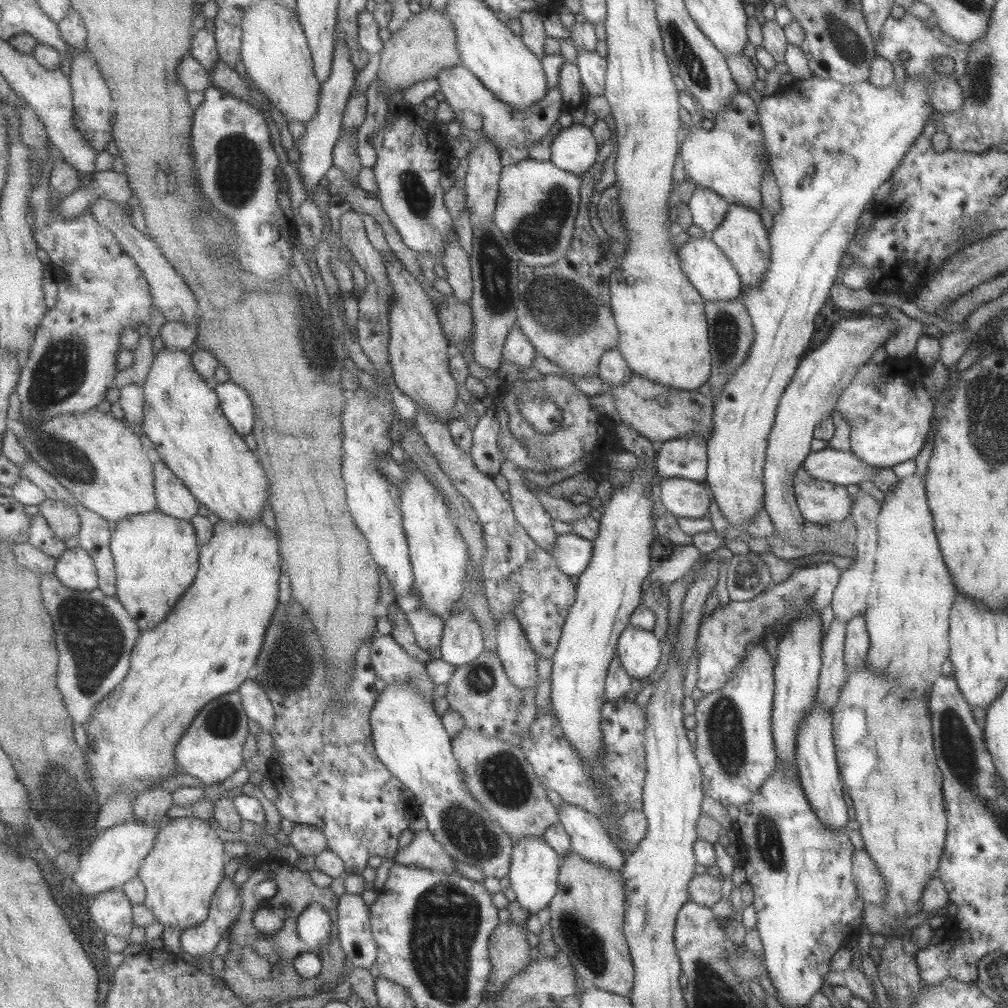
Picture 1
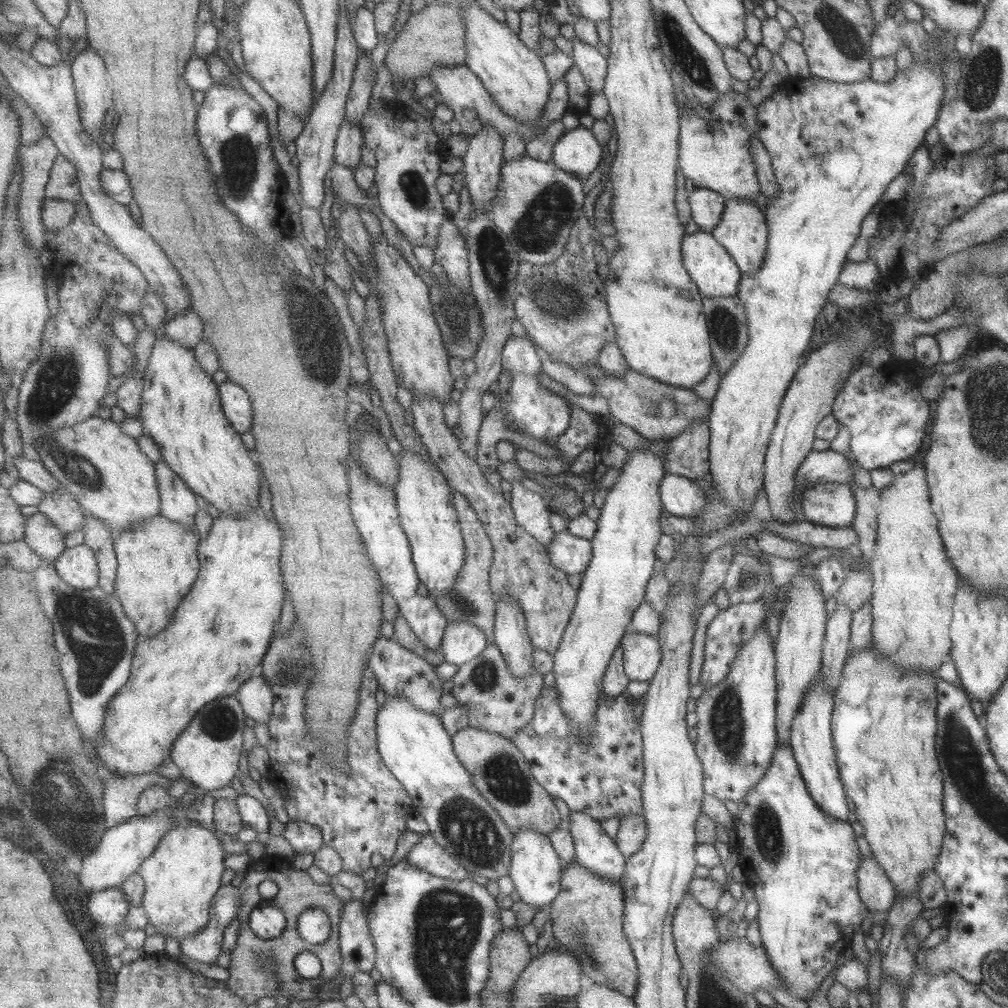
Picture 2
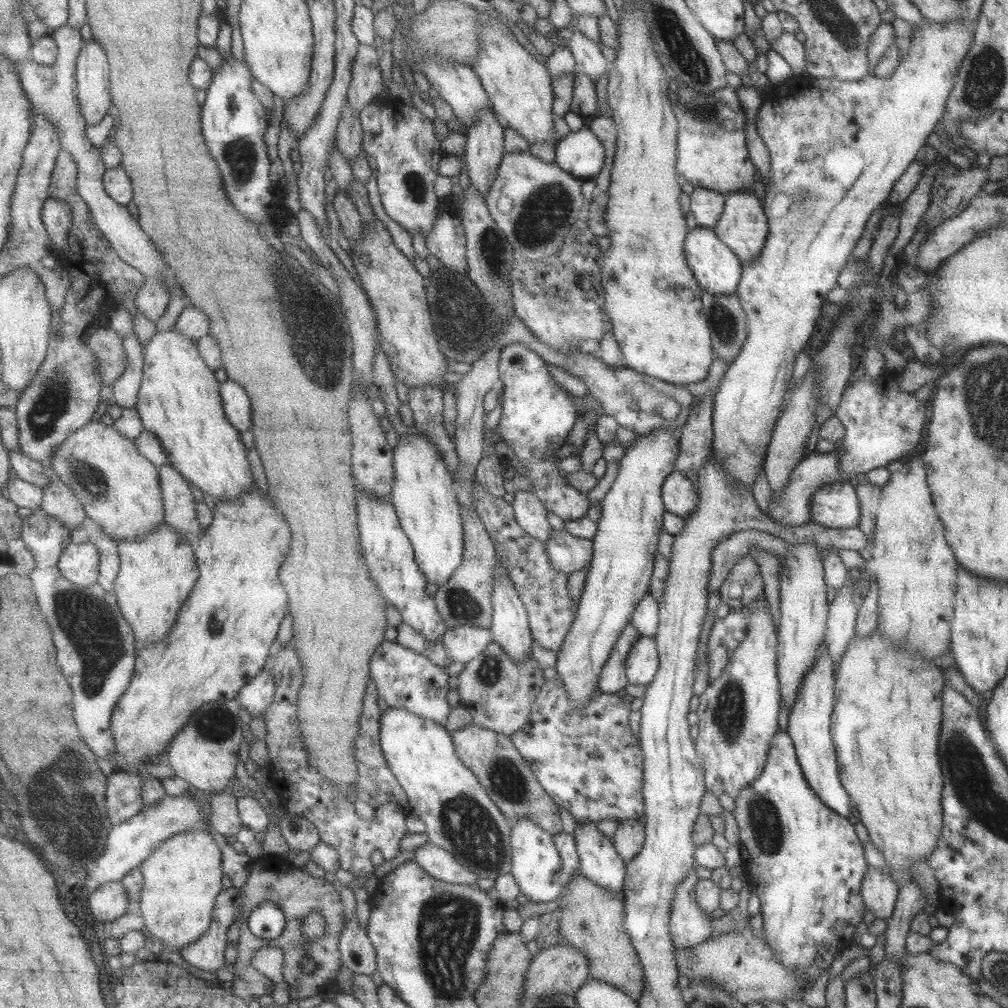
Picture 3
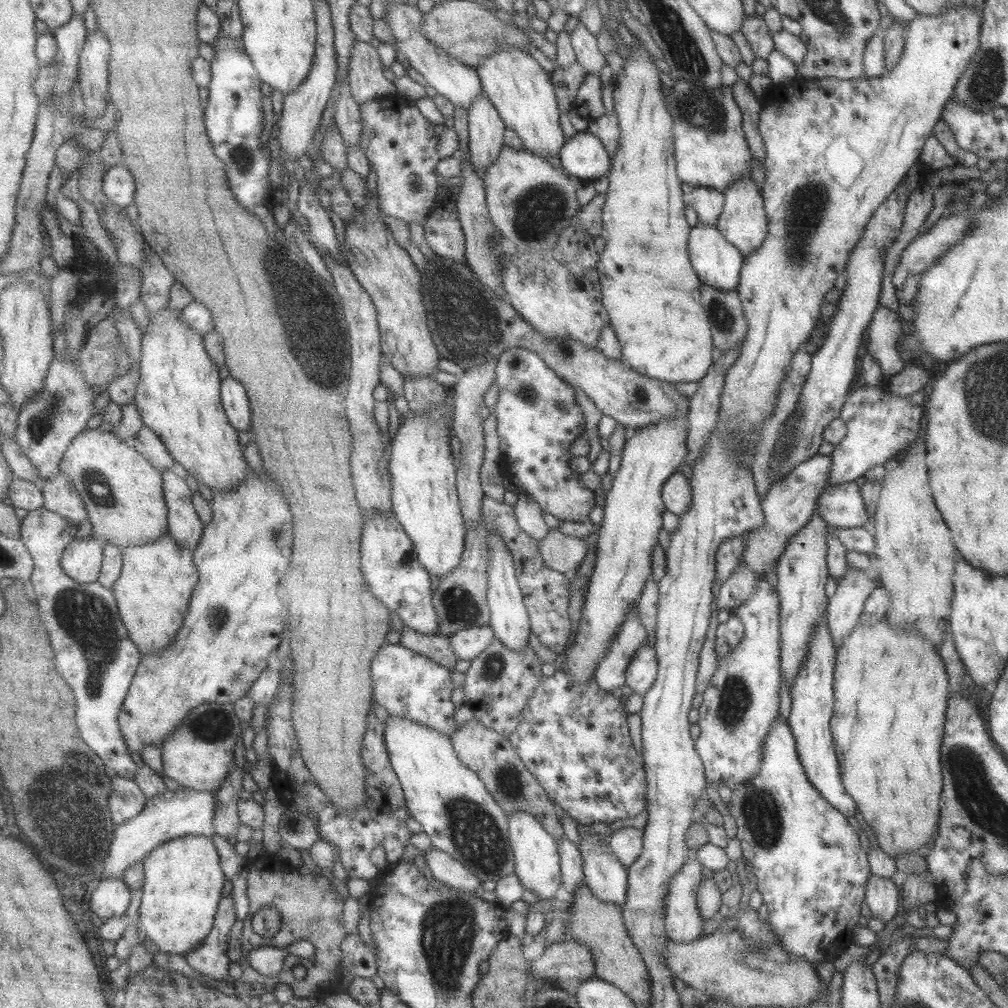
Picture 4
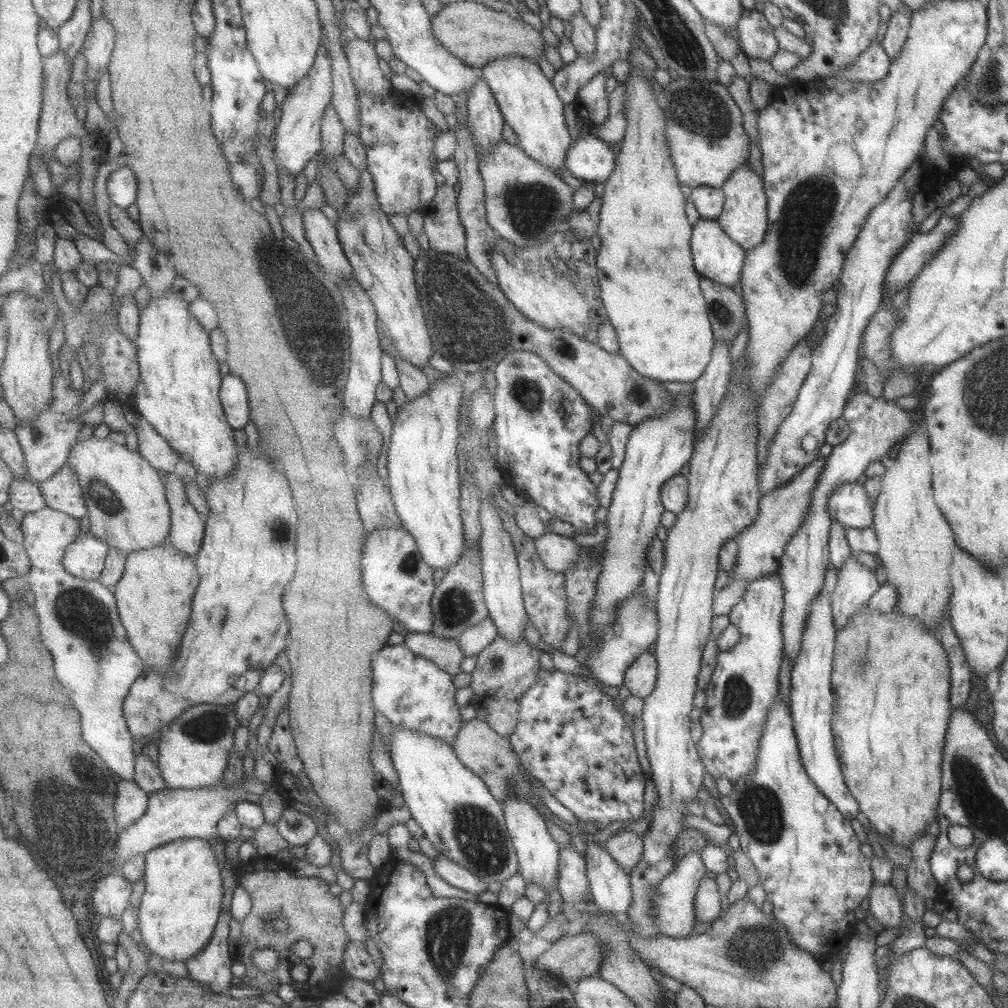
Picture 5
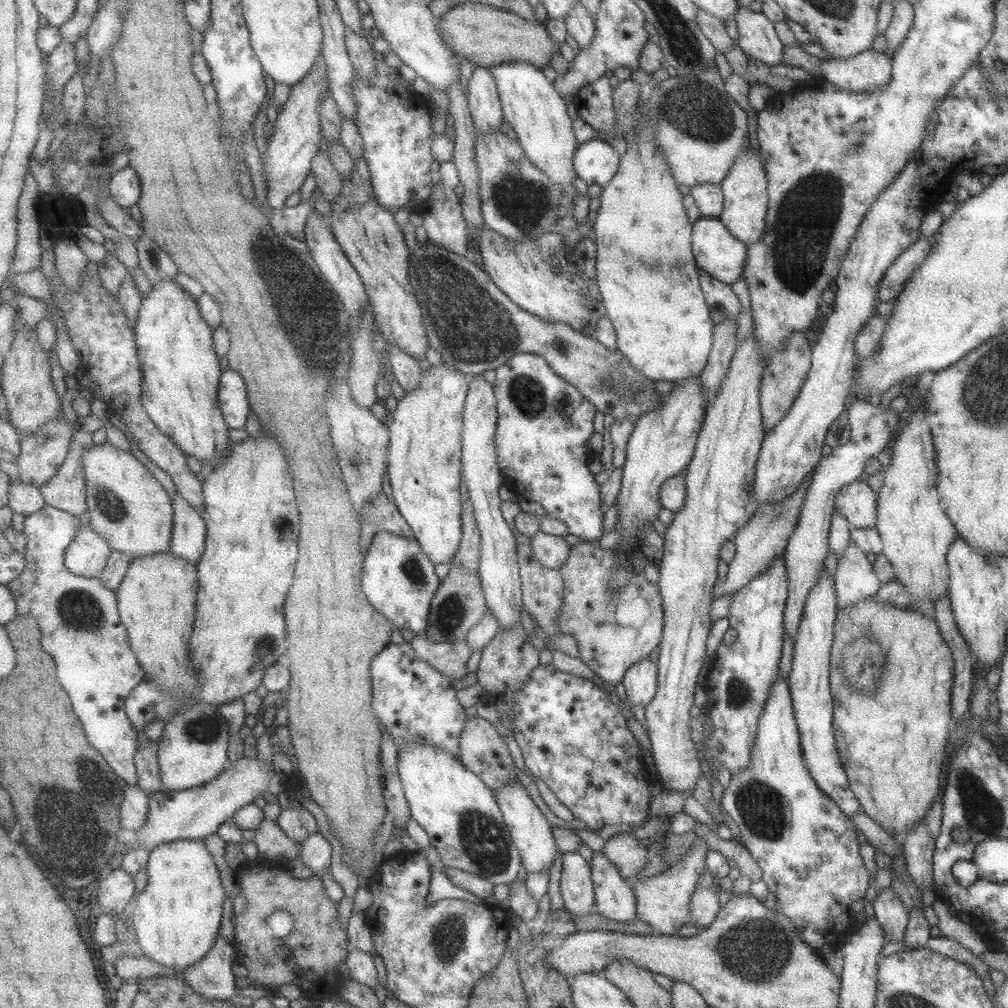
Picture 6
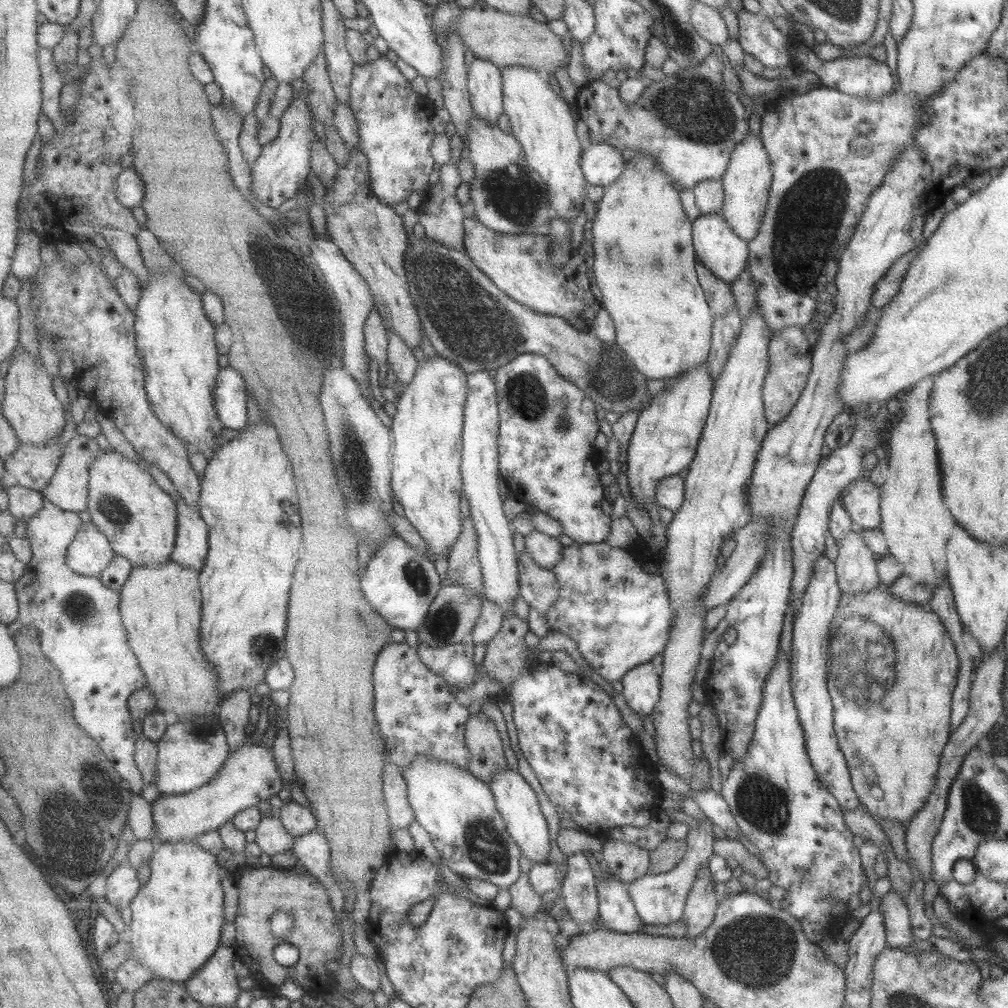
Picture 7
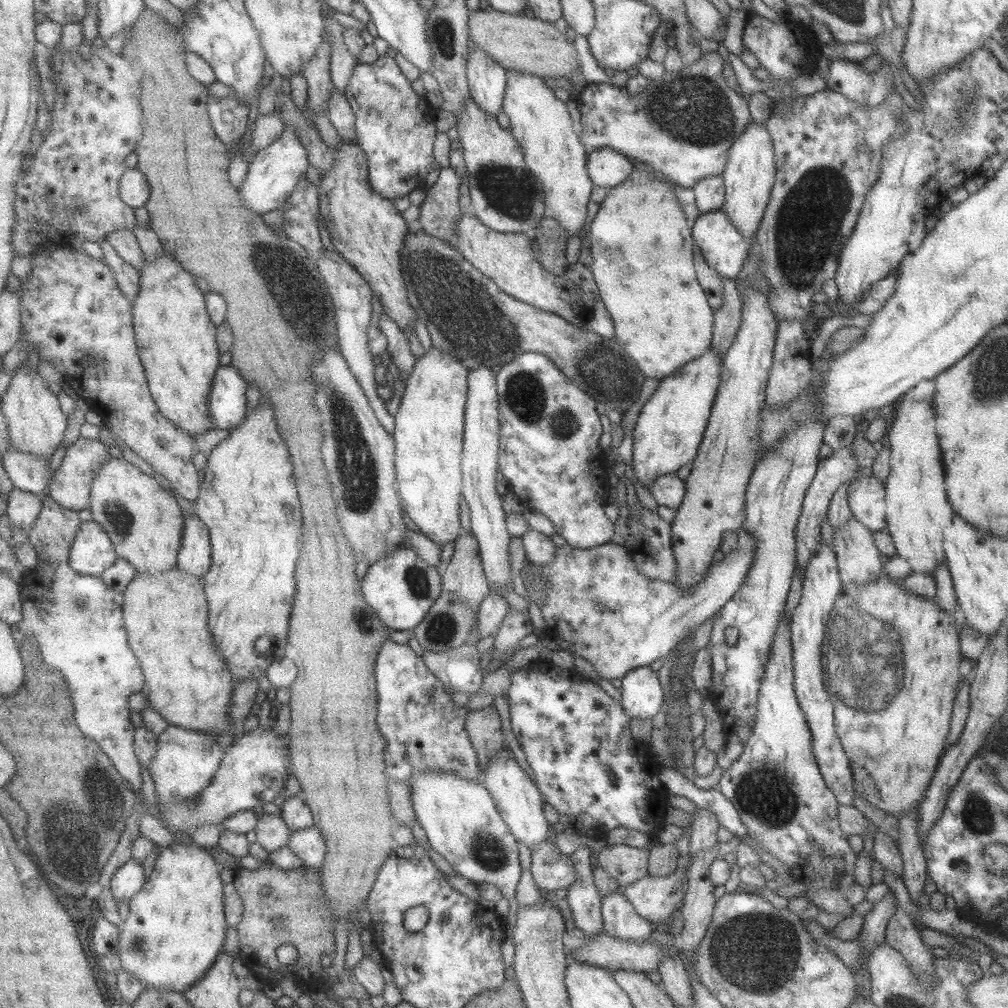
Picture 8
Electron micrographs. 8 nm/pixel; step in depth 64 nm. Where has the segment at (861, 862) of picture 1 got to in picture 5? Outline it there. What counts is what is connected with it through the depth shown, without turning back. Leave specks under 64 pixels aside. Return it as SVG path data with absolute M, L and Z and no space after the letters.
M875 881L869 893L869 910L886 930L896 930L906 922L902 920L902 916L905 915L902 900L890 881L886 884Z

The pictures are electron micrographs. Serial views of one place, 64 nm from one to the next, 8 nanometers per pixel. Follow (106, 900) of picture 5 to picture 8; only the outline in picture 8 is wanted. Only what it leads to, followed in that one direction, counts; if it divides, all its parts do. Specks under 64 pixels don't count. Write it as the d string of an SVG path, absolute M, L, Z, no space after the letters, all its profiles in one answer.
M130 860L114 876L112 891L114 898L120 902L130 902L143 890L150 875L146 872L144 864L138 860Z

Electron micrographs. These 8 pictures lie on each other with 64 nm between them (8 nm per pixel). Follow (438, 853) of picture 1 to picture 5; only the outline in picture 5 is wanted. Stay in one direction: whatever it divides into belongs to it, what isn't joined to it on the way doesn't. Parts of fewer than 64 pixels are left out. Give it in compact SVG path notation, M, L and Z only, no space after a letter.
M438 854L436 862L438 873L442 875L442 878L448 880L450 884L462 888L462 890L468 890L468 892L476 892L479 895L490 890L488 881L480 878L469 868L449 860L444 854Z

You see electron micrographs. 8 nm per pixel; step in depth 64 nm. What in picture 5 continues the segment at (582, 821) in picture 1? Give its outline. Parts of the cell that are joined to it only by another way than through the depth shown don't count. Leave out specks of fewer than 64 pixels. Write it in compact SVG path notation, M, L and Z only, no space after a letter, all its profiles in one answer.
M598 843L588 844L584 859L591 900L602 912L623 918L632 904L629 873L610 857L603 845Z

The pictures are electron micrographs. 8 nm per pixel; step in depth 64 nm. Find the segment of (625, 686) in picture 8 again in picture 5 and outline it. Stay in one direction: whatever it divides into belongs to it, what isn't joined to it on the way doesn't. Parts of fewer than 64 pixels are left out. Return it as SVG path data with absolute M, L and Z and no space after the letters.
M646 650L628 667L624 684L631 695L646 699L652 694L657 680L657 658Z

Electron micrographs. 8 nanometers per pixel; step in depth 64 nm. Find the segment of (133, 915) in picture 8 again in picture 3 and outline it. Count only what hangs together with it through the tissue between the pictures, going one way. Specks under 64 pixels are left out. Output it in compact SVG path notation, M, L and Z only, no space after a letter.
M186 830L166 840L151 859L142 866L147 880L143 894L143 912L147 930L167 947L181 951L184 946L198 942L214 923L215 910L220 894L224 892L224 852L218 840L208 830Z

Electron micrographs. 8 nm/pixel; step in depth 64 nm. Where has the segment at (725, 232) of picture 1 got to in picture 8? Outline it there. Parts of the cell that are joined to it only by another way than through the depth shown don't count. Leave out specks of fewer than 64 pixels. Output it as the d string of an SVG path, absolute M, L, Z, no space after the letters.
M760 121L751 122L740 137L730 147L726 169L722 172L725 184L724 213L736 230L746 239L752 239L756 234L771 196L772 186L776 182L776 157L774 143L766 125Z

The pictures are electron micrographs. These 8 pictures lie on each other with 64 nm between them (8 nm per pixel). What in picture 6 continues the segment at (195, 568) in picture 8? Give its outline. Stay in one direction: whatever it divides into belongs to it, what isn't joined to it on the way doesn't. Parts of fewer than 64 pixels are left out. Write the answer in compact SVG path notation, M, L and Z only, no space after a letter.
M180 488L172 499L176 507L176 526L171 550L178 558L186 558L199 565L208 548L208 523Z

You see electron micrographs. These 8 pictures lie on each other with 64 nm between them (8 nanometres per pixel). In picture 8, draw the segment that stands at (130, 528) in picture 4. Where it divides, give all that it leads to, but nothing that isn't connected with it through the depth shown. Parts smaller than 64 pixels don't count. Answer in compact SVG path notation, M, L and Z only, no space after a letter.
M115 457L100 470L92 490L93 518L112 535L121 557L136 565L139 572L158 574L180 567L187 514L174 492L164 489L154 475Z

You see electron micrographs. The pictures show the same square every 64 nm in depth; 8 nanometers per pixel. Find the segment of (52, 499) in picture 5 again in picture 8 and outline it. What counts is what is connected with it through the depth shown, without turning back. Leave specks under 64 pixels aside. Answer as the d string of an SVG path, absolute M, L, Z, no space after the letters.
M80 436L79 439L68 448L61 467L56 471L51 481L49 494L66 508L75 511L90 509L94 482L96 482L100 470L102 470L112 458L112 452L108 450L106 443L101 442L100 439L94 440Z

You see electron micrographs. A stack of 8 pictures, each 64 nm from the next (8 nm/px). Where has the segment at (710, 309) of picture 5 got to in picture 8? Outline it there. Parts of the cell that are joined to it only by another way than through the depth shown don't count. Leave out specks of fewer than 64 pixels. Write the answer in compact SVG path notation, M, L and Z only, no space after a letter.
M698 246L693 248L693 264L695 265L698 283L708 298L709 306L714 311L719 310L724 303L722 276L707 264L704 254Z

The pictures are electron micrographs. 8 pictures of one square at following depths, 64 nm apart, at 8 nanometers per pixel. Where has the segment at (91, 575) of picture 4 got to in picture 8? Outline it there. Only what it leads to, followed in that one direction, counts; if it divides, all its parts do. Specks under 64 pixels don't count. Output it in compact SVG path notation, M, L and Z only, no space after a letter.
M95 520L83 522L72 548L70 564L84 575L102 577L120 560L118 548L106 527Z

